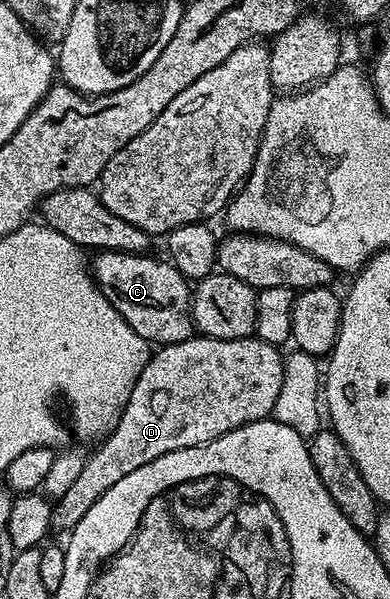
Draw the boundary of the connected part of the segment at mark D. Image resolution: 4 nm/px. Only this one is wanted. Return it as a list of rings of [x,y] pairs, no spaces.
[[[192,335],[181,343],[173,343],[172,345],[156,348],[149,360],[147,360],[147,365],[141,371],[141,375],[125,403],[123,414],[119,416],[119,422],[113,426],[106,437],[102,438],[102,441],[98,444],[100,445],[99,449],[93,450],[91,457],[89,453],[81,467],[81,475],[77,475],[77,480],[70,485],[69,491],[65,491],[65,495],[61,495],[54,502],[51,509],[52,530],[58,531],[58,529],[63,529],[63,531],[70,531],[77,523],[81,523],[81,515],[85,515],[85,511],[89,511],[89,507],[93,507],[93,503],[97,503],[97,499],[101,499],[101,495],[105,495],[105,491],[109,491],[109,487],[113,487],[113,483],[117,483],[117,479],[125,479],[125,475],[129,475],[129,471],[137,471],[137,467],[145,467],[145,463],[153,463],[153,459],[157,459],[161,455],[169,455],[169,451],[181,451],[185,447],[204,445],[229,431],[233,431],[237,427],[270,418],[275,412],[277,395],[281,395],[284,360],[284,354],[276,346],[265,343],[261,338],[254,335],[242,337],[241,339],[217,339],[216,337]]]

